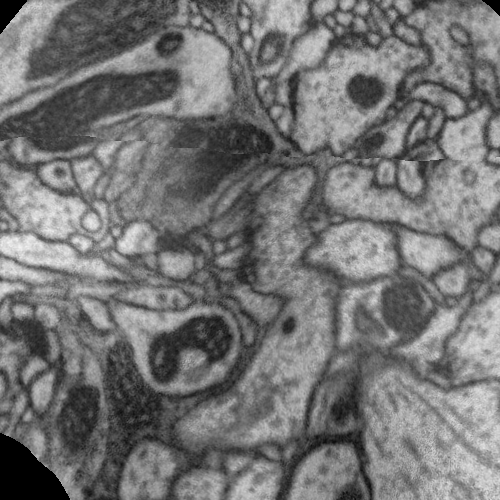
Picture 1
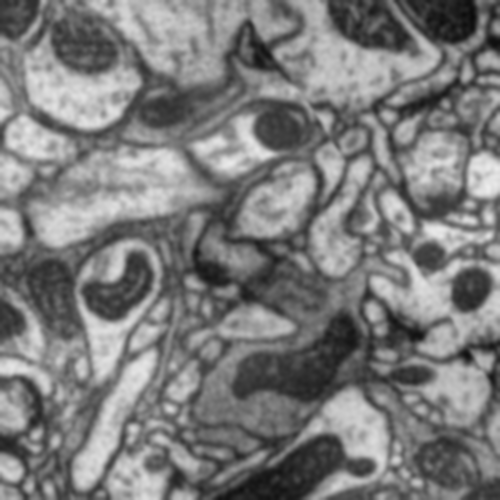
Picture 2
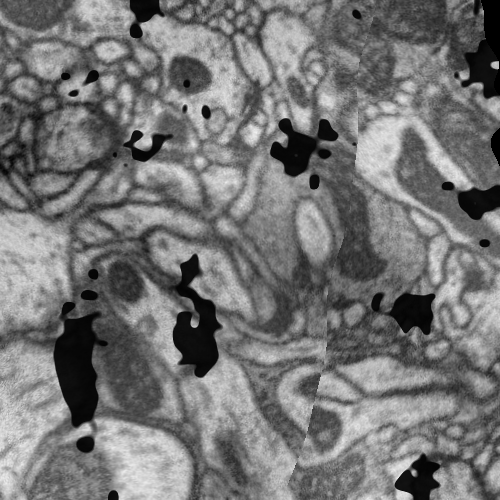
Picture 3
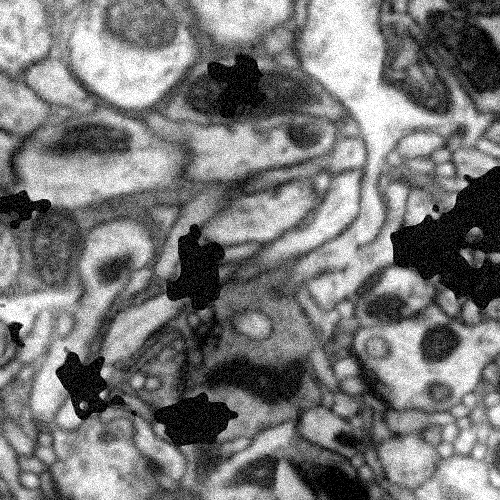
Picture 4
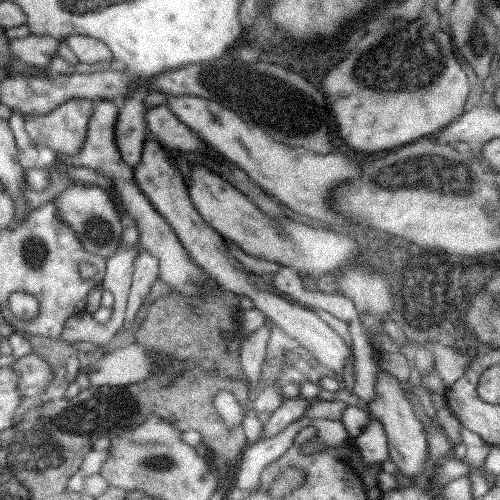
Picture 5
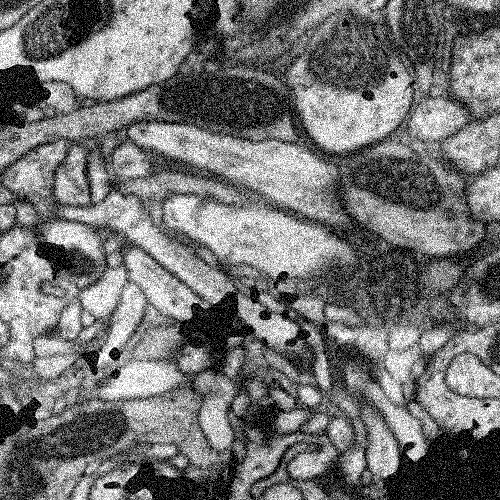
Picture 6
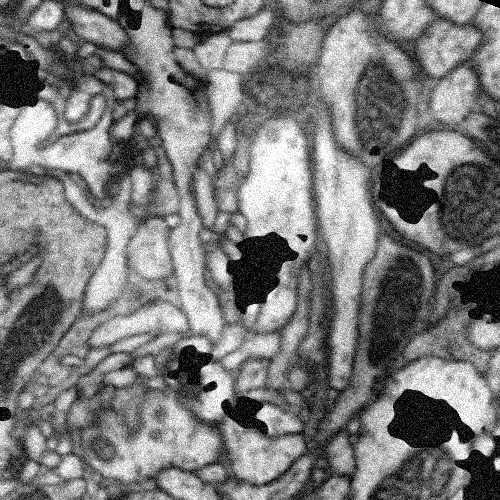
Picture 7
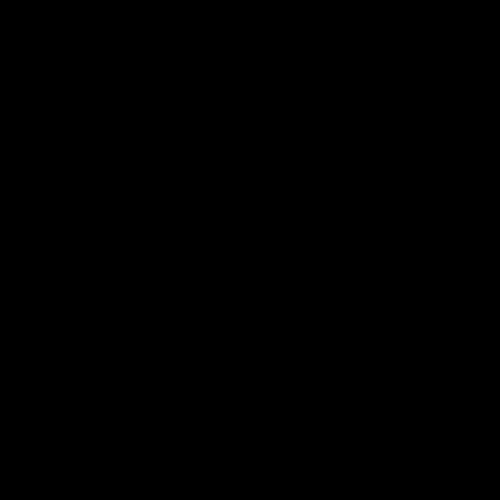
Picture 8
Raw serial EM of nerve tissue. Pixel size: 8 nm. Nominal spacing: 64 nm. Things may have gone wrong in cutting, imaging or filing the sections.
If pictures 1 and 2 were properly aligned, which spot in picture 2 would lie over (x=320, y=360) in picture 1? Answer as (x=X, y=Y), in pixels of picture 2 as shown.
(x=172, y=154)

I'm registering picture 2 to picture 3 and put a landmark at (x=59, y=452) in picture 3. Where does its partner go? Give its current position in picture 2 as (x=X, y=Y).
(x=115, y=47)

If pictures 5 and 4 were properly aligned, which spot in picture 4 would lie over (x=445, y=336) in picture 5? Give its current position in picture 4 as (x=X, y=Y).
(x=29, y=282)

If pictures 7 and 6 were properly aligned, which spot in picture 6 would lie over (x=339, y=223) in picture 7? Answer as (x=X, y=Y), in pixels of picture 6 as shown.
(x=285, y=181)

